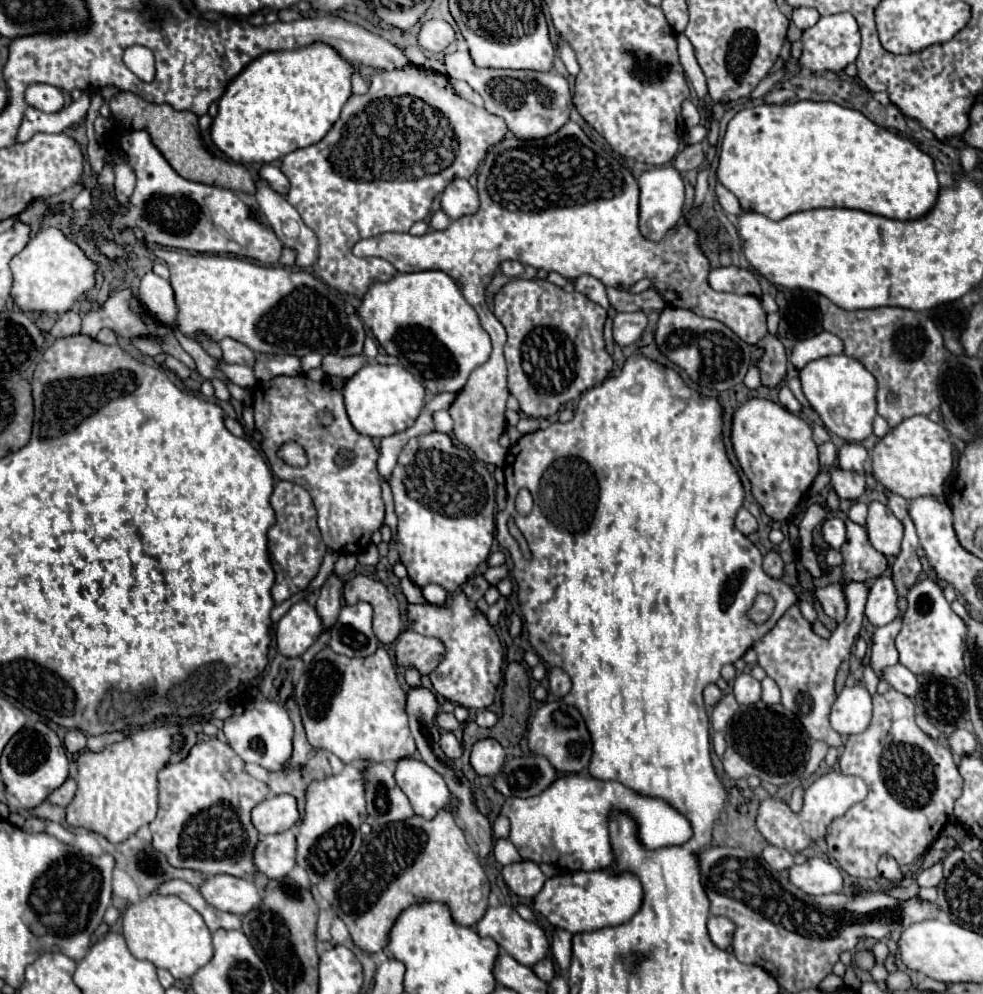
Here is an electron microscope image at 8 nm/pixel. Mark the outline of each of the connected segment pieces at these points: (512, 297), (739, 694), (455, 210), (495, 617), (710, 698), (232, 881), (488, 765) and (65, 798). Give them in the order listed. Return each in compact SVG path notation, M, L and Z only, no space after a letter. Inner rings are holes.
M513 279L495 295L493 315L507 331L505 359L509 371L509 391L517 397L521 411L527 417L539 419L555 415L561 405L607 379L613 367L613 359L607 355L603 341L603 325L607 319L607 311L601 305L589 301L579 291L565 293L561 287L549 283L547 279Z
M741 673L735 677L733 693L735 693L737 703L753 705L761 699L761 683L751 673Z
M453 179L441 193L441 209L451 217L471 215L479 207L479 195L467 179Z
M501 597L501 601L499 603L495 603L495 605L491 605L489 607L489 611L487 611L487 619L489 619L489 625L491 627L495 627L497 625L497 621L499 621L499 615L501 615L502 611L505 609L507 600Z
M707 685L703 691L703 699L707 707L713 707L721 699L721 689L717 685Z
M233 875L207 877L199 891L209 905L235 915L247 915L261 905L261 893L257 887L251 881Z
M481 739L473 745L471 751L471 767L477 775L497 775L497 771L503 767L505 751L495 739Z
M67 779L61 787L57 787L57 791L53 791L49 795L49 801L53 805L59 805L59 807L67 807L75 795L75 789L77 789L77 783L73 779Z

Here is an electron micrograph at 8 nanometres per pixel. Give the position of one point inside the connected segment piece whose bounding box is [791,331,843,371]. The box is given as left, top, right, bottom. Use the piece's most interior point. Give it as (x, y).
(824, 344)

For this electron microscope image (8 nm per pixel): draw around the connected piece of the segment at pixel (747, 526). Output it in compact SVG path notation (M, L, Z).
M741 509L735 517L735 527L743 533L743 535L751 535L753 531L757 531L757 519L747 511L747 509Z

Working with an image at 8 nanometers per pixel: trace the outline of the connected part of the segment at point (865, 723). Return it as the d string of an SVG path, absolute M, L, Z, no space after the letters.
M863 685L845 687L831 709L831 727L841 735L861 733L869 727L873 715L871 695Z

